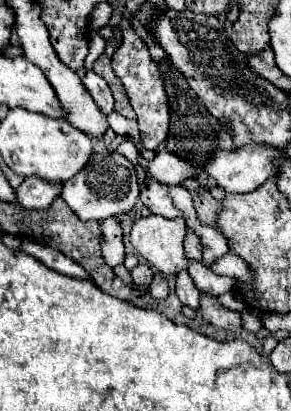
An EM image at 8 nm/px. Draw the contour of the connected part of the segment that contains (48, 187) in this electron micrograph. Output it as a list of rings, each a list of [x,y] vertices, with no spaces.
[[[27,177],[17,189],[17,201],[27,209],[47,209],[61,193],[61,181],[45,181],[41,177]]]

